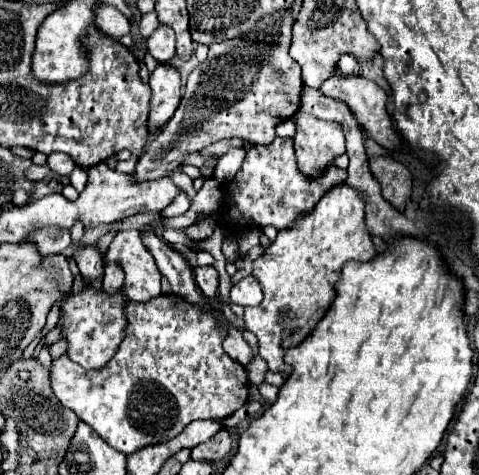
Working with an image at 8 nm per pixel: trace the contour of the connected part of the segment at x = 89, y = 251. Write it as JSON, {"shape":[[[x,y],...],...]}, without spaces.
{"shape":[[[88,246],[82,252],[78,252],[74,256],[74,260],[78,262],[80,274],[84,280],[88,280],[90,284],[96,284],[98,280],[102,280],[104,276],[104,262],[102,256],[96,252],[96,246]]]}

